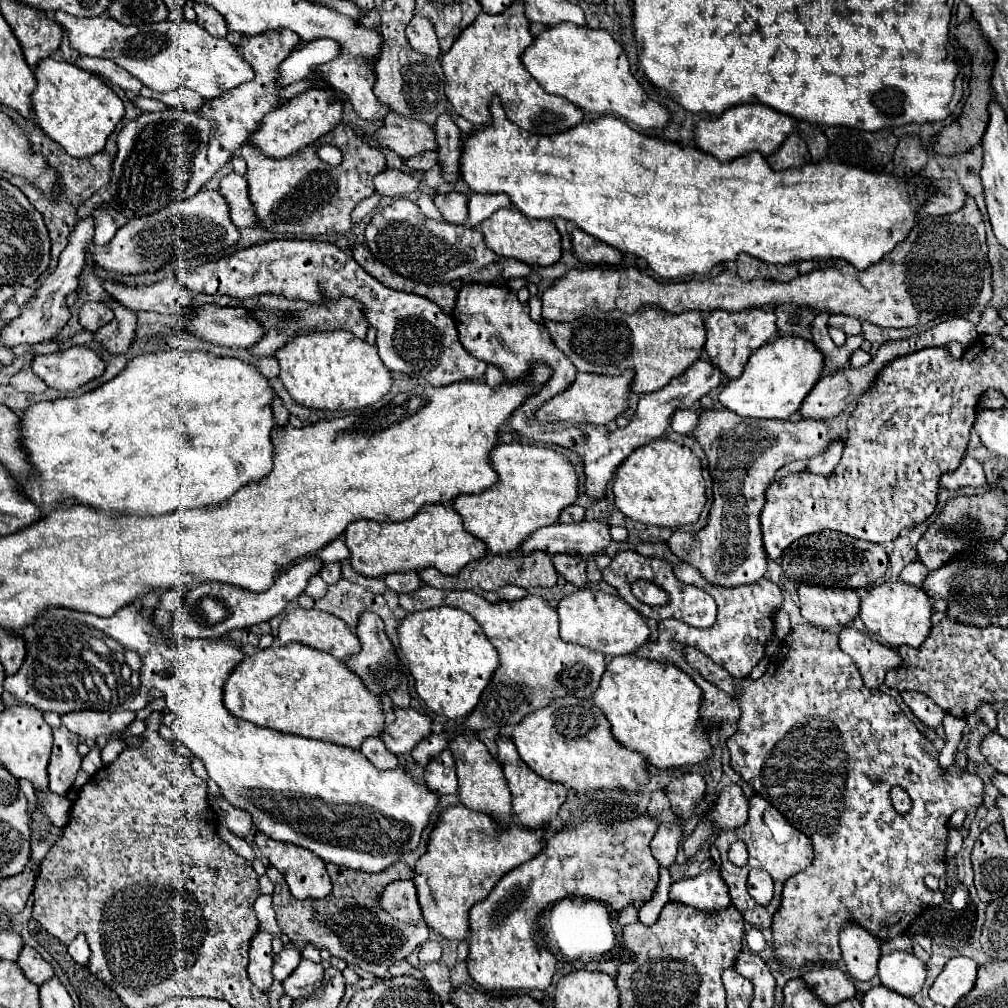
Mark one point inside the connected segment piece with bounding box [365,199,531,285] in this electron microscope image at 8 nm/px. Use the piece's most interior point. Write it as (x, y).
(425, 250)

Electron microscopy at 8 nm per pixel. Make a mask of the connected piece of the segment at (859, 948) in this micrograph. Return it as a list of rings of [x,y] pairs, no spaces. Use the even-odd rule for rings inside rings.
[[[855,921],[843,925],[839,933],[839,945],[847,973],[853,979],[871,979],[877,973],[881,957],[881,939],[871,935],[865,927]]]

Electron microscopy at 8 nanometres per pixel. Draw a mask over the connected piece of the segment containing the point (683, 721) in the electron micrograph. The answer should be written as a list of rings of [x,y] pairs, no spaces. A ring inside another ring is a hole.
[[[635,653],[613,657],[607,663],[595,703],[601,707],[621,745],[635,749],[657,769],[707,763],[713,755],[709,733],[701,727],[699,707],[703,691],[675,665],[649,661]]]

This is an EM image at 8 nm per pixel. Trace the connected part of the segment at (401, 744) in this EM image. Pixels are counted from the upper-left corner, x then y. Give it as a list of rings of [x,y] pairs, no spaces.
[[[395,709],[395,723],[387,725],[381,739],[395,755],[411,753],[417,743],[431,735],[431,719],[415,709]]]

